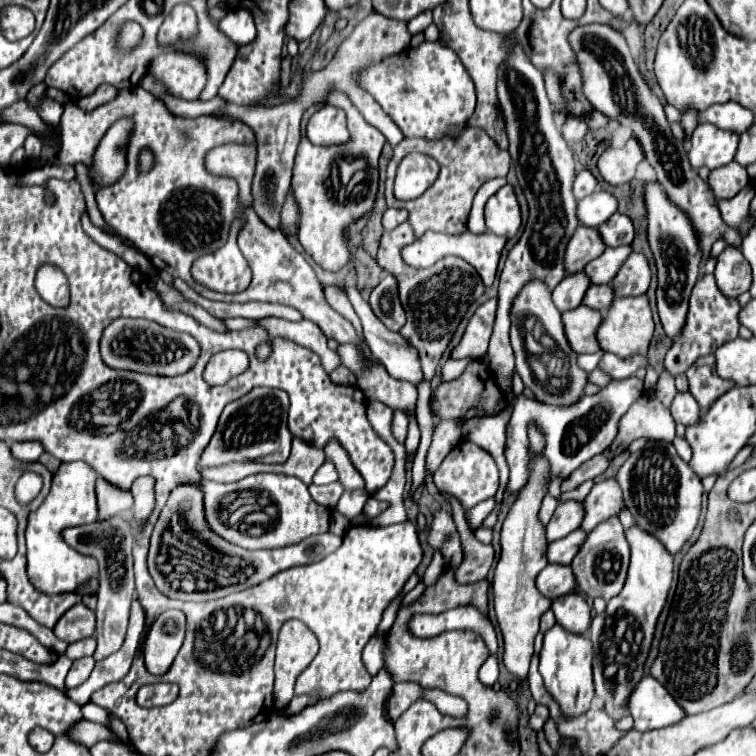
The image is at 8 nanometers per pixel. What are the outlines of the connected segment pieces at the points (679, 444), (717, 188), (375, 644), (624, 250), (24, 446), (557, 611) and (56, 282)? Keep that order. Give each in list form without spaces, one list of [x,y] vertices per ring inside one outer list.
[[[676,436],[673,445],[680,457],[684,459],[684,461],[690,461],[690,457],[692,457],[692,451],[690,451],[690,445],[688,445],[688,441],[684,439],[684,437]]]
[[[732,161],[724,167],[718,167],[716,171],[710,171],[708,185],[712,187],[716,199],[730,199],[748,185],[748,173],[742,165]]]
[[[374,635],[368,645],[364,647],[362,651],[362,661],[364,661],[364,667],[370,671],[370,675],[374,677],[382,665],[384,665],[384,659],[382,659],[382,641],[384,641],[384,635]]]
[[[616,247],[616,249],[606,249],[600,257],[596,257],[594,261],[590,261],[584,267],[584,273],[590,277],[592,285],[600,285],[600,283],[610,283],[612,275],[616,275],[616,271],[620,269],[620,263],[624,263],[624,259],[628,257],[632,249],[630,247]]]
[[[30,441],[28,443],[12,443],[10,451],[20,461],[34,461],[44,453],[44,449],[38,443],[30,443]]]
[[[570,591],[566,595],[552,599],[550,609],[554,611],[556,621],[564,629],[574,631],[574,633],[584,633],[588,629],[588,623],[592,621],[590,607],[578,591]]]
[[[42,267],[40,273],[36,273],[36,289],[52,307],[70,305],[68,281],[64,279],[62,271],[56,271],[56,267]]]

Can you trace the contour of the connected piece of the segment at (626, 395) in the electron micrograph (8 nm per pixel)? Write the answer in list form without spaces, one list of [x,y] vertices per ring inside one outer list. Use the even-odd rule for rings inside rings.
[[[628,377],[622,381],[610,381],[606,387],[602,387],[596,395],[584,395],[574,405],[558,407],[558,405],[546,405],[538,403],[534,399],[520,395],[508,395],[506,399],[512,403],[512,417],[508,425],[508,443],[506,443],[506,461],[510,467],[510,481],[508,491],[518,493],[520,487],[528,481],[528,463],[530,463],[530,451],[528,451],[528,435],[526,427],[530,421],[536,421],[542,431],[546,433],[546,447],[544,457],[552,465],[552,477],[570,475],[576,467],[592,459],[594,455],[600,455],[604,449],[612,445],[612,441],[618,435],[618,423],[622,415],[628,411],[628,407],[640,399],[644,393],[644,381],[636,377]]]

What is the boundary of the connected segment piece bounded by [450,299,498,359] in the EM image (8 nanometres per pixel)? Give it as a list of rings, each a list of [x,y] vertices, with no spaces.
[[[496,299],[486,301],[476,309],[468,327],[460,339],[460,343],[452,349],[450,359],[464,359],[464,357],[482,357],[488,351],[488,341],[492,335],[492,325],[496,317]]]

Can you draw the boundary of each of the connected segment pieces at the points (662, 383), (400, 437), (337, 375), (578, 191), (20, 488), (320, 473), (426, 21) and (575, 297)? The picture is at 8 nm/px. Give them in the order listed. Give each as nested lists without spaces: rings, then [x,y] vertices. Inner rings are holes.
[[[666,369],[660,373],[660,379],[658,379],[658,385],[656,385],[656,397],[662,401],[664,407],[670,407],[672,399],[676,395],[676,387],[674,387],[674,377],[672,373],[668,373]]]
[[[396,409],[396,411],[394,411],[394,417],[392,417],[392,433],[396,435],[396,437],[394,437],[396,441],[400,441],[400,443],[406,441],[406,433],[408,433],[408,417],[406,417],[400,409]]]
[[[344,365],[336,368],[336,371],[334,371],[330,377],[332,377],[332,381],[338,385],[354,385],[354,383],[356,383],[354,373],[352,373],[348,367],[344,367]]]
[[[588,169],[580,171],[576,175],[576,179],[574,179],[574,195],[576,195],[576,199],[584,199],[586,195],[594,193],[596,187],[598,187],[598,181],[594,179],[594,175]]]
[[[28,471],[28,473],[24,473],[24,475],[18,479],[18,483],[16,483],[16,498],[20,499],[22,503],[28,503],[28,501],[32,501],[32,499],[38,495],[40,487],[42,487],[42,479],[40,479],[40,475]]]
[[[324,461],[324,465],[314,475],[314,483],[316,485],[328,485],[328,483],[334,483],[334,481],[338,481],[338,473],[334,469],[334,463]]]
[[[424,11],[416,19],[410,19],[406,23],[406,29],[410,35],[416,35],[416,33],[422,33],[430,23],[432,23],[432,11]]]
[[[584,273],[566,275],[552,291],[552,301],[560,311],[570,311],[582,303],[582,297],[588,287],[590,283]]]

